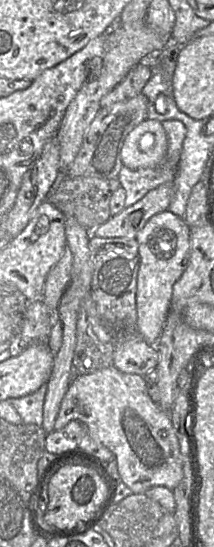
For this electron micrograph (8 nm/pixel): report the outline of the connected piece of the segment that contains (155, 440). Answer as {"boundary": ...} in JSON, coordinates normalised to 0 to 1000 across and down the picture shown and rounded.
{"boundary":[[[519,667],[430,682],[341,691],[290,729],[276,753],[252,773],[252,786],[271,788],[290,784],[336,768],[374,770],[388,773],[407,781],[421,795],[537,832],[561,876],[626,903],[668,903],[682,896],[720,888],[766,888],[808,898],[808,894],[855,876],[855,832],[841,826],[836,804],[818,792],[818,784],[808,782],[790,751],[757,750],[743,740],[701,728],[687,717],[687,702],[673,697],[668,687],[565,680],[528,667]]]}

